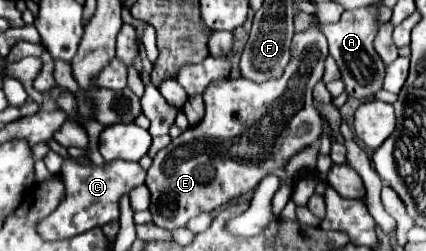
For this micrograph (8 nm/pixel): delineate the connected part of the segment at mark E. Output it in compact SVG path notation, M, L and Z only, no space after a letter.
M316 26L308 28L292 40L292 58L280 78L270 82L254 84L246 78L230 78L222 82L212 82L204 92L206 114L202 122L194 128L188 128L182 136L172 140L164 150L158 152L152 166L148 168L146 186L152 194L150 212L154 224L166 230L186 226L186 222L200 212L212 212L228 204L232 198L238 198L258 186L258 182L268 176L272 170L286 168L286 162L302 148L308 148L318 142L322 134L322 118L312 104L312 88L324 74L324 60L328 56L328 42L318 32Z

